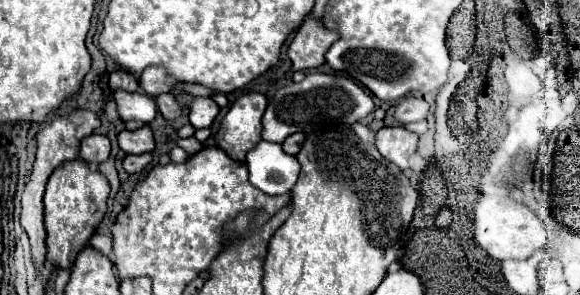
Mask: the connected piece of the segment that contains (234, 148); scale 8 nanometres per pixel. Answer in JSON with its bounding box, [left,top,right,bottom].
[214,93,268,163]

